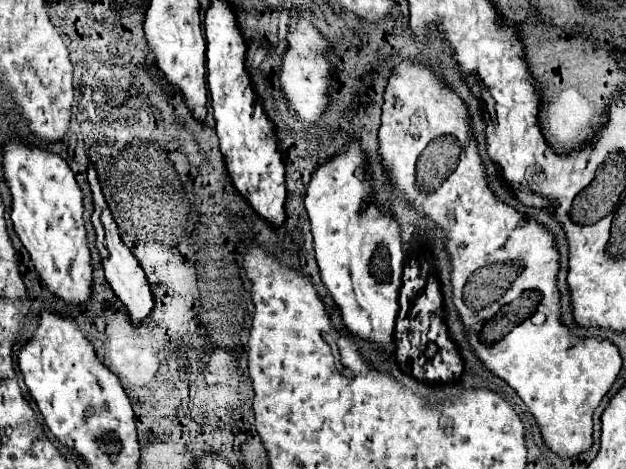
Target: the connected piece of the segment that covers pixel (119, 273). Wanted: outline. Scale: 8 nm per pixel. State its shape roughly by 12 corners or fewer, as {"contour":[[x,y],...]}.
{"contour":[[93,163],[97,251],[105,279],[137,325],[153,309],[139,261],[119,237]]}

